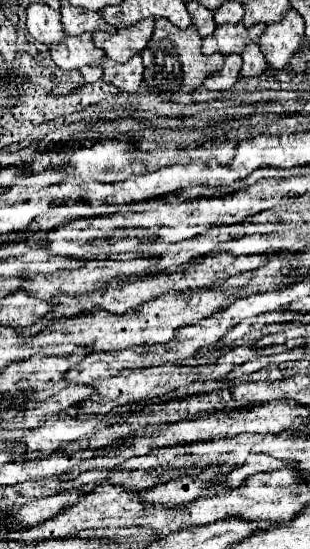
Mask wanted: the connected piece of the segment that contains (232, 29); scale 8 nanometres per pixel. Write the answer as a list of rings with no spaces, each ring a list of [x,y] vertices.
[[[219,25],[217,31],[213,33],[213,37],[217,39],[219,45],[219,53],[223,55],[231,55],[231,53],[243,53],[245,45],[249,43],[259,43],[259,37],[263,35],[265,25],[255,25],[251,29],[243,27],[243,25]]]

